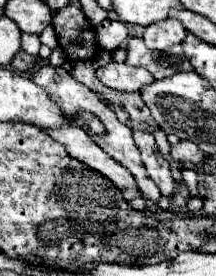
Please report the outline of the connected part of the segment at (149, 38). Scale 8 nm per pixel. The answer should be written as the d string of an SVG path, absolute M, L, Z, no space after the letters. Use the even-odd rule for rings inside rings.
M163 20L163 22L155 22L151 26L145 28L145 44L149 48L155 50L165 50L173 44L181 44L187 36L187 30L183 28L183 24L179 24L179 20Z

